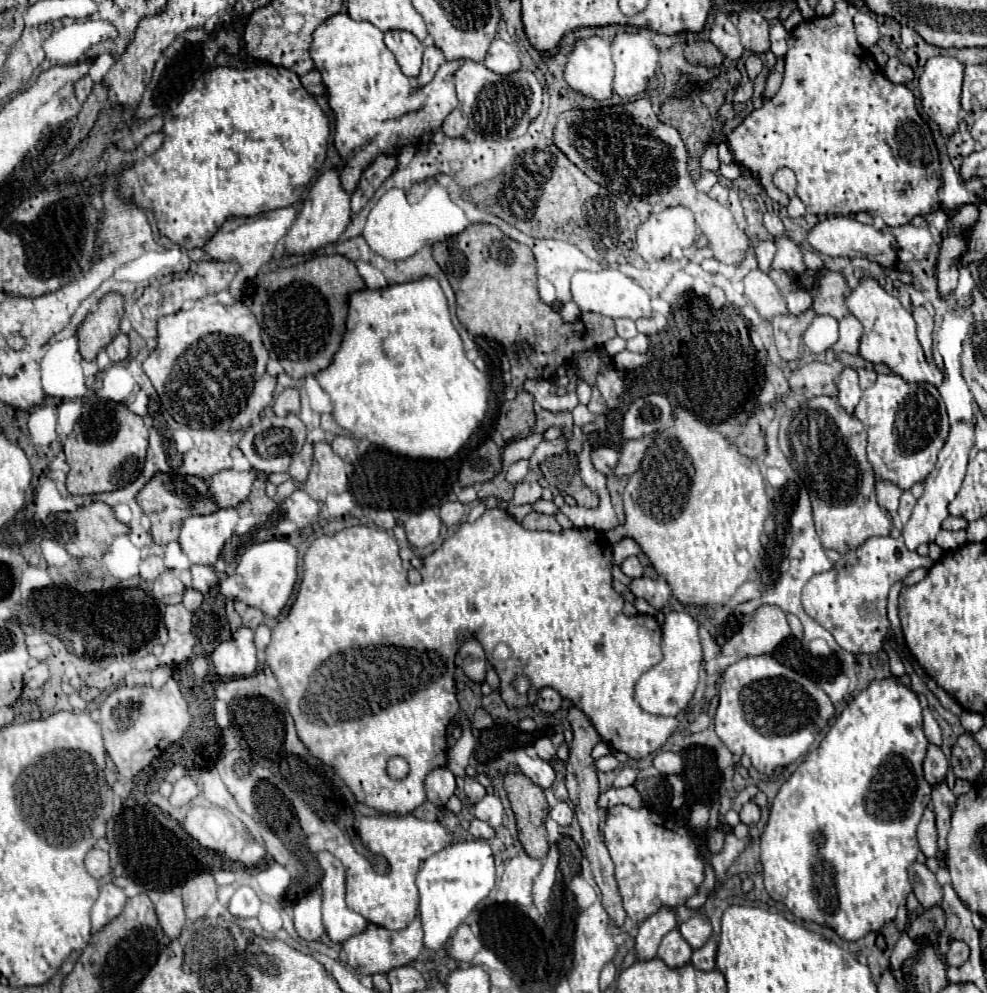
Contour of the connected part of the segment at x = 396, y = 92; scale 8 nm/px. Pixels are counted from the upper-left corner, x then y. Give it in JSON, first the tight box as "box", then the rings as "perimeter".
{"box":[311,11,463,191],"perimeter":[[[345,11],[327,17],[315,29],[311,43],[311,59],[315,61],[315,69],[323,77],[329,95],[329,105],[335,115],[335,147],[347,161],[341,179],[343,189],[347,191],[353,191],[357,187],[361,173],[379,153],[395,153],[395,149],[407,145],[409,135],[421,137],[425,131],[437,133],[441,129],[443,119],[457,107],[455,71],[463,65],[463,59],[445,61],[431,83],[413,91],[413,81],[401,73],[393,53],[385,47],[383,33],[367,21],[353,21]]]}

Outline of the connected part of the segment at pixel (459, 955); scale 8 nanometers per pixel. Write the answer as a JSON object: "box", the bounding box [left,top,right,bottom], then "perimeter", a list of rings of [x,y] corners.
{"box":[447,925,483,961],"perimeter":[[[459,925],[459,929],[455,931],[455,935],[449,941],[447,947],[447,955],[457,961],[473,961],[473,957],[477,955],[477,951],[483,948],[483,943],[477,934],[474,934],[467,925]]]}

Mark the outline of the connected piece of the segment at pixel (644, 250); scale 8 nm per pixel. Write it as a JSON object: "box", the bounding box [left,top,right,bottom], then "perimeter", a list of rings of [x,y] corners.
{"box":[637,206,697,259],"perimeter":[[[656,206],[656,213],[651,213],[639,227],[637,227],[637,251],[643,259],[663,259],[665,255],[669,255],[671,247],[691,247],[695,237],[697,237],[697,225],[695,219],[691,215],[691,211],[687,211],[687,207],[663,207]]]}

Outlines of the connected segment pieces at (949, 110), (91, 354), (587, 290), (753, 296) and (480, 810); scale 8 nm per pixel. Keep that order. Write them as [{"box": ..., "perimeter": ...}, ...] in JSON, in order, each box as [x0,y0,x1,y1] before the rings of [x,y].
[{"box":[919,57,963,139],"perimeter":[[[931,57],[925,63],[925,69],[919,77],[919,91],[921,91],[921,107],[923,113],[929,115],[937,125],[941,135],[947,139],[951,137],[959,127],[959,113],[961,113],[961,83],[963,83],[963,65],[955,57]]]},{"box":[77,293,123,361],"perimeter":[[[107,293],[99,305],[85,317],[77,331],[79,353],[83,359],[93,361],[105,345],[113,341],[119,331],[119,319],[123,315],[123,297],[119,293]]]},{"box":[571,269,651,319],"perimeter":[[[611,269],[609,271],[599,271],[599,273],[577,271],[571,279],[571,293],[573,293],[573,301],[577,303],[581,313],[591,311],[591,313],[607,315],[611,319],[619,319],[619,317],[639,319],[639,317],[649,317],[651,315],[649,295],[637,283],[633,283],[627,275],[623,275],[619,271],[611,271]]]},{"box":[745,271,789,321],"perimeter":[[[751,271],[745,277],[745,297],[759,311],[759,315],[771,321],[777,315],[789,315],[785,297],[777,289],[777,285],[763,271]]]},{"box":[469,795,503,829],"perimeter":[[[485,795],[481,801],[469,803],[469,811],[477,819],[489,823],[493,829],[499,827],[503,821],[503,805],[501,805],[501,799],[497,795]]]}]

